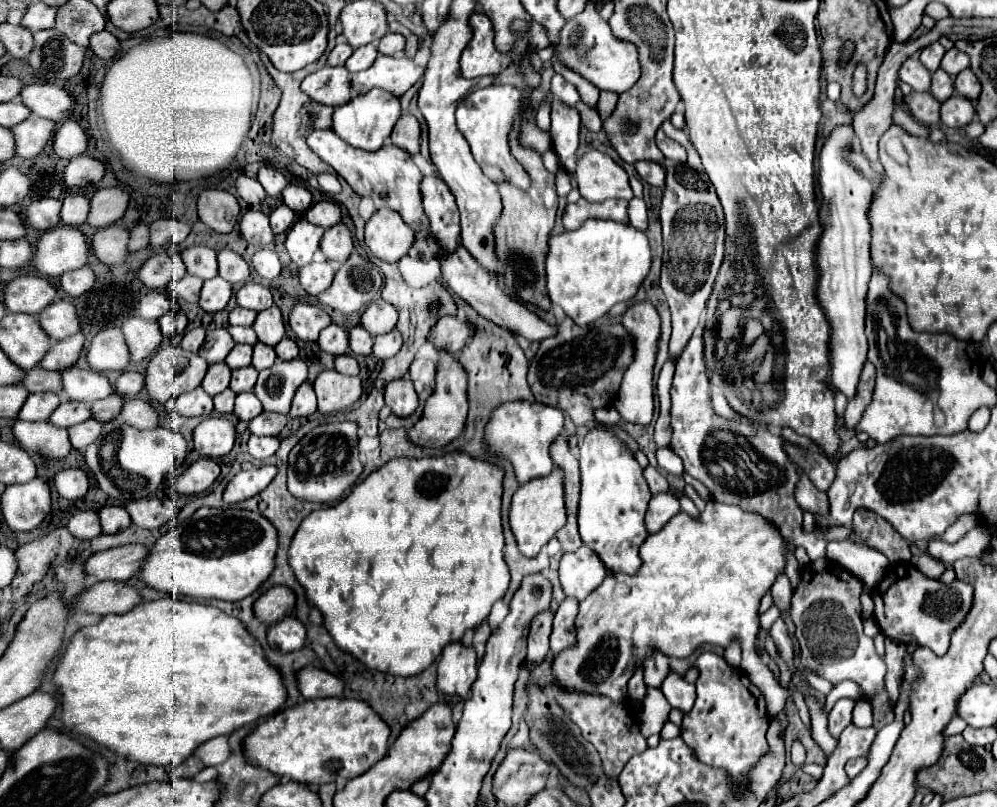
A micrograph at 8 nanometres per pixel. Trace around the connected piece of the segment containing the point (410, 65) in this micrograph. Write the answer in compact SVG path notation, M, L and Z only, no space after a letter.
M379 54L369 70L353 74L351 92L357 96L369 92L371 88L381 88L395 96L403 96L423 76L423 70L423 66L417 66L407 56L393 58Z

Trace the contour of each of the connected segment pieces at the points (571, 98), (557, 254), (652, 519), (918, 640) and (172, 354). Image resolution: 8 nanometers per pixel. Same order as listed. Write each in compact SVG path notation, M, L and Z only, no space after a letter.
M555 74L551 80L551 94L553 98L561 100L567 106L575 106L579 102L579 92L575 90L575 86L569 84L565 78L561 78L559 74Z
M591 218L579 230L563 232L559 236L549 238L549 252L545 258L547 292L549 292L551 302L559 306L569 318L573 318L575 324L585 326L605 316L617 302L631 300L637 294L643 280L647 278L649 268L651 268L651 250L649 250L645 232L629 224Z
M671 492L655 494L649 502L645 524L651 534L659 532L675 514L679 514L679 500Z
M903 564L887 570L885 578L873 588L873 600L875 618L887 638L903 644L913 640L917 646L927 646L937 656L943 656L949 648L951 632L965 620L971 608L973 588L959 580L945 586L921 574L913 564Z
M179 346L161 348L147 366L145 388L157 402L167 402L173 396L195 390L207 372L207 362Z

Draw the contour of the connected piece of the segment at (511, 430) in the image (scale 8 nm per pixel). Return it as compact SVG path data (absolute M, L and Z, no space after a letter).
M515 400L499 406L495 414L487 420L485 426L485 444L489 462L509 462L513 466L515 478L519 484L531 482L535 478L549 476L553 470L553 462L549 456L551 442L563 432L563 412L553 406L543 406L539 402Z

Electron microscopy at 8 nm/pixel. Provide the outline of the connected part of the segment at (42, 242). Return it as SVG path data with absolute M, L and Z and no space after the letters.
M57 226L43 232L37 240L33 266L43 276L61 276L87 264L89 246L81 230L73 226Z

